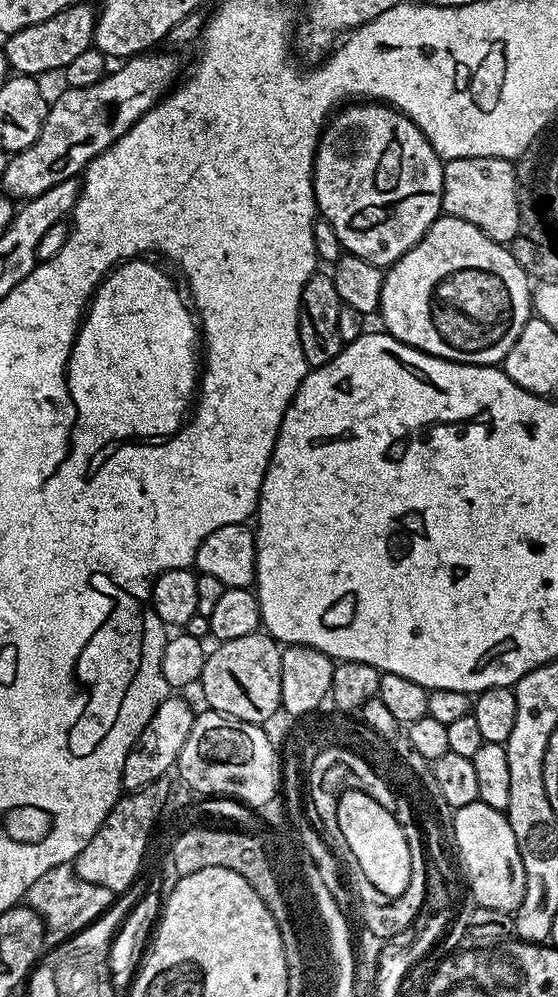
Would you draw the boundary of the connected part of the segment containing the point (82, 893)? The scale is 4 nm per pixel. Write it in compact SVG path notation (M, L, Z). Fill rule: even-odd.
M66 864L46 870L46 874L42 874L42 878L38 878L38 882L28 888L26 897L27 907L33 908L44 920L44 942L48 946L69 940L95 920L99 920L113 903L114 893L78 878L75 871Z

